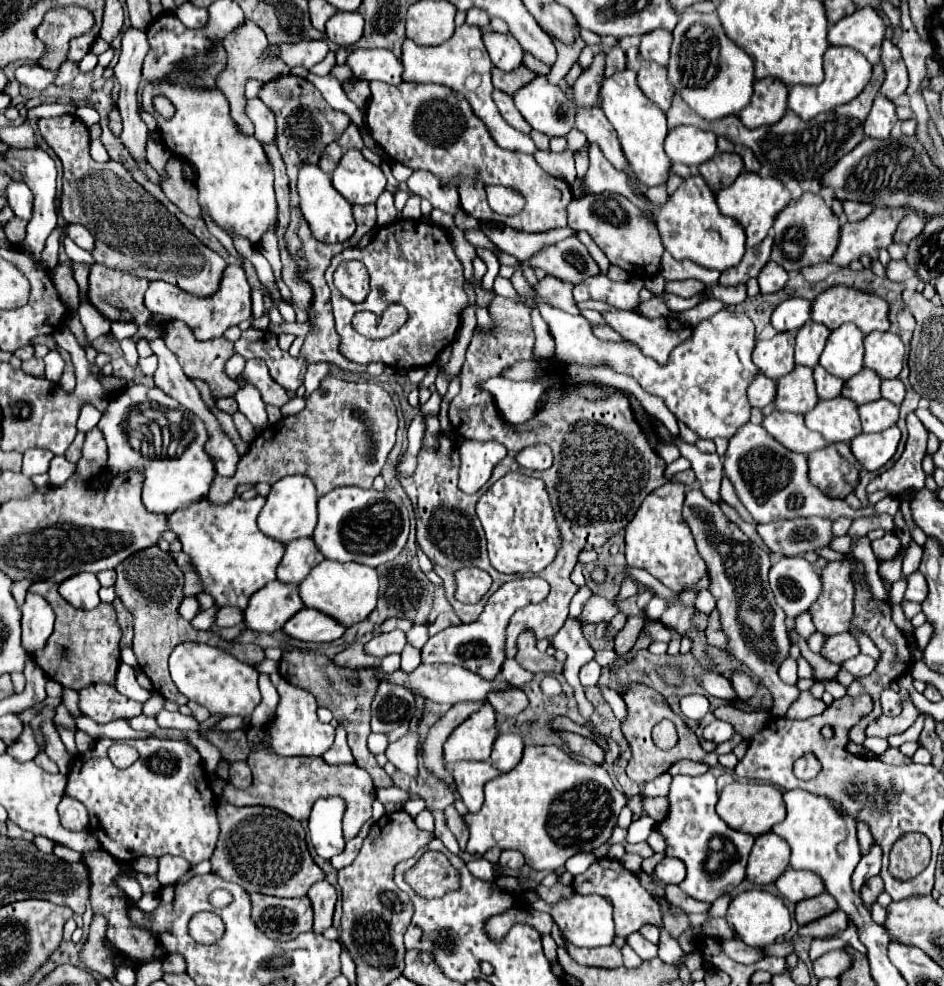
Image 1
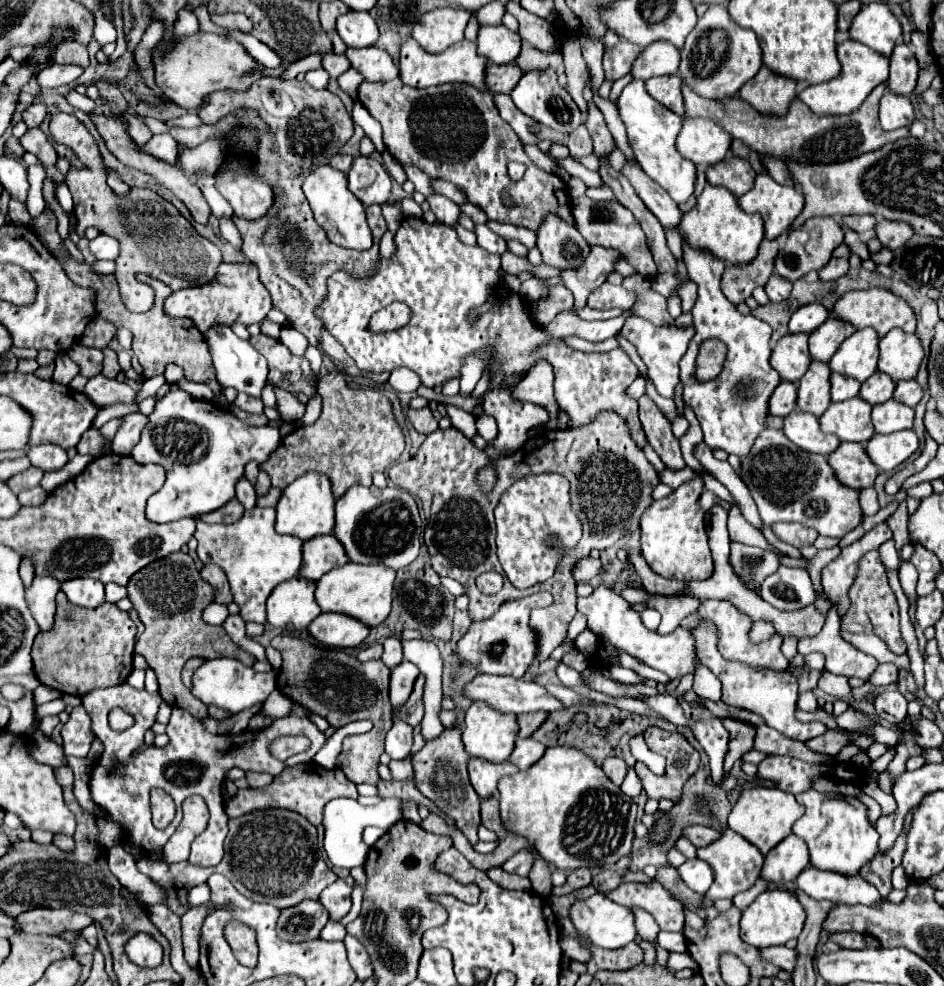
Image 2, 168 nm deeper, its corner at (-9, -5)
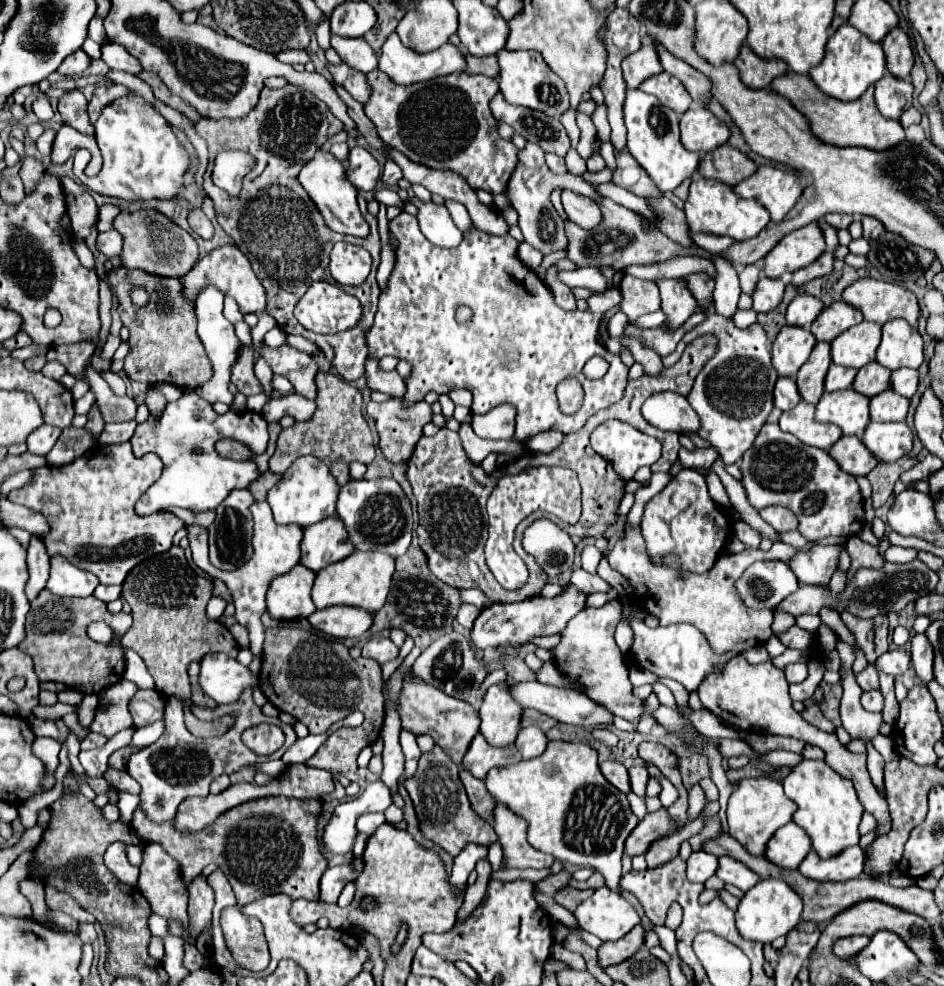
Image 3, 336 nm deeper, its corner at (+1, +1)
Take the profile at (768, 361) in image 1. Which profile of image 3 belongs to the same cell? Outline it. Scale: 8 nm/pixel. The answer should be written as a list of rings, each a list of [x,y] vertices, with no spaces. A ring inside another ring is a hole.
[[[782,327],[774,345],[772,345],[772,365],[778,371],[788,371],[784,375],[794,377],[798,369],[808,361],[812,347],[816,345],[810,329],[804,327]]]

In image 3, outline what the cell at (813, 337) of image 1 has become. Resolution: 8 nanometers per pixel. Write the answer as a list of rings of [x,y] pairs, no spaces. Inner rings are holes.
[[[834,301],[812,323],[812,333],[816,341],[834,341],[848,327],[862,323],[862,319],[862,313],[858,309],[852,309],[852,305],[846,301]]]

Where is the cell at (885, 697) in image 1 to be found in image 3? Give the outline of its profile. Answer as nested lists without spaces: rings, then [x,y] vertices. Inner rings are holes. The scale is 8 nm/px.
[[[866,691],[866,693],[862,693],[860,701],[862,701],[862,707],[872,713],[880,713],[884,707],[884,697],[880,691]]]

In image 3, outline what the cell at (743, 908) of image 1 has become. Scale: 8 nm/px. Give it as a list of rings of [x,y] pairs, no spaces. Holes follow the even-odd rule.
[[[764,879],[758,881],[748,893],[744,893],[738,911],[736,911],[736,927],[742,937],[760,941],[760,943],[772,943],[776,937],[786,935],[792,931],[802,915],[802,899],[790,885],[786,885],[782,879]]]

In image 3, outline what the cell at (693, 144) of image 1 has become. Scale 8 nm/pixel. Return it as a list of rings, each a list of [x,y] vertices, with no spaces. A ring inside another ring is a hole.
[[[698,107],[688,109],[680,119],[682,145],[688,151],[712,151],[718,145],[724,145],[730,137],[730,127],[718,119],[712,111]]]

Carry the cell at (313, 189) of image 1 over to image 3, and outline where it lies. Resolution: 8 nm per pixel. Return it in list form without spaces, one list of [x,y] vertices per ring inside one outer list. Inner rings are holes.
[[[316,151],[314,159],[310,159],[300,175],[298,175],[302,187],[308,191],[310,199],[316,203],[318,211],[324,215],[326,225],[342,235],[354,235],[354,237],[366,237],[368,233],[368,223],[364,221],[364,217],[360,215],[358,203],[356,203],[356,189],[354,185],[350,185],[350,181],[346,181],[346,169],[342,165],[342,161],[338,161],[332,153],[328,151]]]

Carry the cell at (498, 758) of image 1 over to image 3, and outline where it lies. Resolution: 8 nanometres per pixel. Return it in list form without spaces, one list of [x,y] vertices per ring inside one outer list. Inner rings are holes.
[[[530,725],[530,727],[524,727],[518,737],[516,737],[516,747],[522,755],[522,759],[532,759],[532,757],[538,757],[544,753],[548,745],[548,737],[546,737],[546,731],[538,729],[536,725]]]

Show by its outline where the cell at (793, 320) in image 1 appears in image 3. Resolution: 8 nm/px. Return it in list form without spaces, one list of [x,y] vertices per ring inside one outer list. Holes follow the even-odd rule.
[[[798,295],[786,311],[786,321],[788,325],[798,325],[798,327],[810,327],[812,321],[820,315],[824,309],[822,301],[812,295]]]

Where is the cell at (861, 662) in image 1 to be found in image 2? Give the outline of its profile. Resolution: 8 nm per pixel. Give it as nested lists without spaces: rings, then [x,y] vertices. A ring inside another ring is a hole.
[[[878,665],[878,669],[872,673],[872,679],[868,679],[872,685],[890,685],[898,677],[896,665]]]

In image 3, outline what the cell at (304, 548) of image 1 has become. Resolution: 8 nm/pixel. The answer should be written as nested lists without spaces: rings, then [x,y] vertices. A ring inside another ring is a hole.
[[[328,517],[304,529],[300,561],[304,567],[318,573],[326,565],[346,559],[350,553],[354,553],[354,543],[348,539],[346,527],[338,517]]]

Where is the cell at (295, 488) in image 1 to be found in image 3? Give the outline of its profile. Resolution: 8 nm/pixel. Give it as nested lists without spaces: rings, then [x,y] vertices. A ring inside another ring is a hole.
[[[306,455],[306,457],[298,457],[292,463],[292,467],[288,467],[288,471],[282,475],[282,481],[268,491],[268,503],[272,507],[276,523],[280,525],[296,523],[300,527],[308,527],[326,517],[336,515],[338,491],[340,491],[340,485],[332,477],[328,465],[318,457]]]

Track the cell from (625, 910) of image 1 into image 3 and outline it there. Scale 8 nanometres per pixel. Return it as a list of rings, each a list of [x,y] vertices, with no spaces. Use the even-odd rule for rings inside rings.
[[[674,857],[672,861],[654,867],[654,869],[644,869],[644,871],[630,871],[620,879],[620,887],[636,895],[636,899],[642,903],[647,917],[654,925],[664,925],[669,907],[658,907],[658,901],[698,901],[700,893],[704,891],[702,883],[692,883],[686,879],[686,861],[680,857]]]

